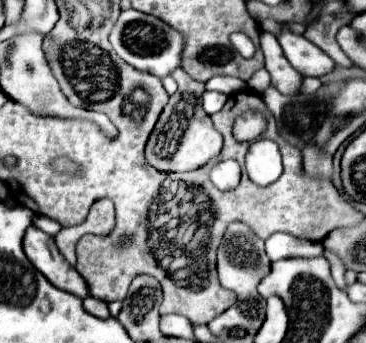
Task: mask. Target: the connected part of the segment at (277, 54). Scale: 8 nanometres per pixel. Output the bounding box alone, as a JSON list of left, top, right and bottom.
[261,32,303,96]

